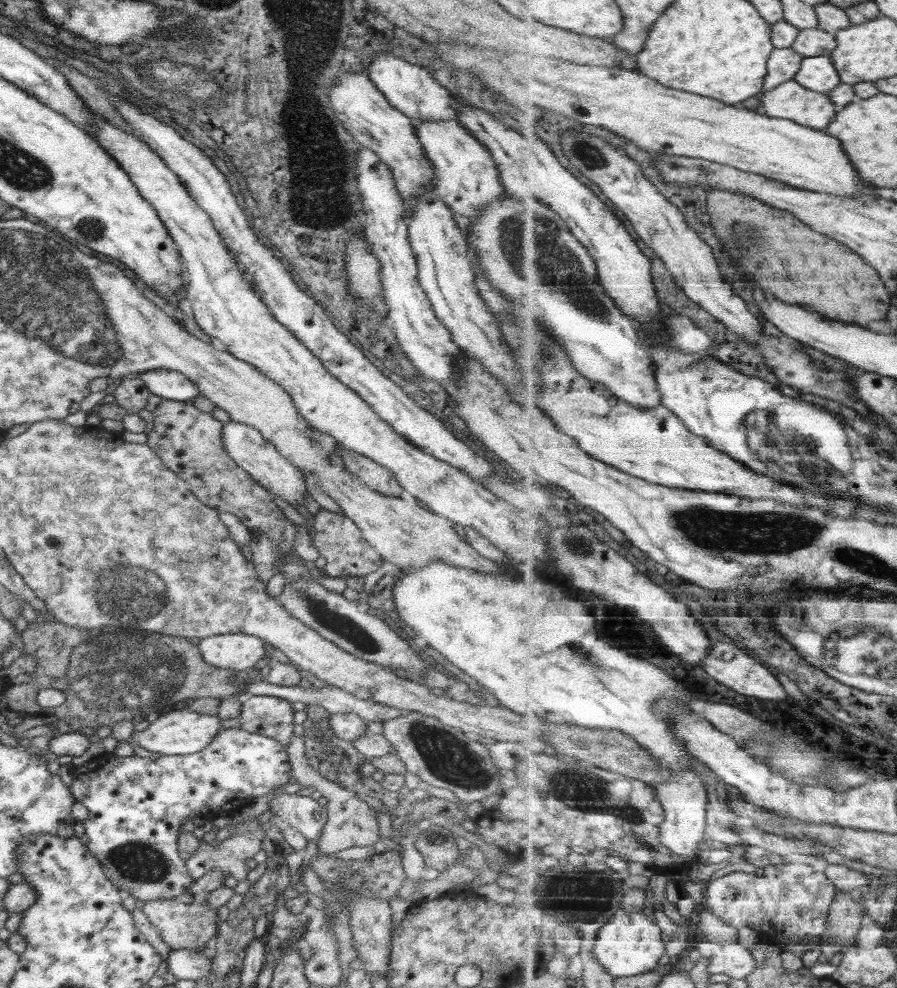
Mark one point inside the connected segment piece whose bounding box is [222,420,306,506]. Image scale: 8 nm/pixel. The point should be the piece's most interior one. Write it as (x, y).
(245, 444)

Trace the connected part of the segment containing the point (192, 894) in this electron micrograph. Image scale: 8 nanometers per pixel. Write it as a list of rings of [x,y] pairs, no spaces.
[[[216,867],[204,874],[204,877],[194,880],[189,890],[182,895],[168,899],[158,899],[144,903],[142,911],[146,914],[152,926],[160,933],[162,940],[171,949],[204,950],[207,942],[218,934],[217,911],[206,906],[206,897],[212,890],[223,887],[223,873]]]

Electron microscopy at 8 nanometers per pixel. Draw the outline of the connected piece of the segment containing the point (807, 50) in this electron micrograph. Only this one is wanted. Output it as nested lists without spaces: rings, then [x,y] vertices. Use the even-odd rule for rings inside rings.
[[[820,27],[801,30],[798,40],[793,46],[796,51],[805,57],[831,56],[838,48],[837,35]]]

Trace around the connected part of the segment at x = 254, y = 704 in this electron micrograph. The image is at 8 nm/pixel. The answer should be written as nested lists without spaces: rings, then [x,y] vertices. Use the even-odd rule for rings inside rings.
[[[245,696],[239,723],[245,732],[272,738],[287,748],[294,735],[294,712],[291,702],[283,698]]]

